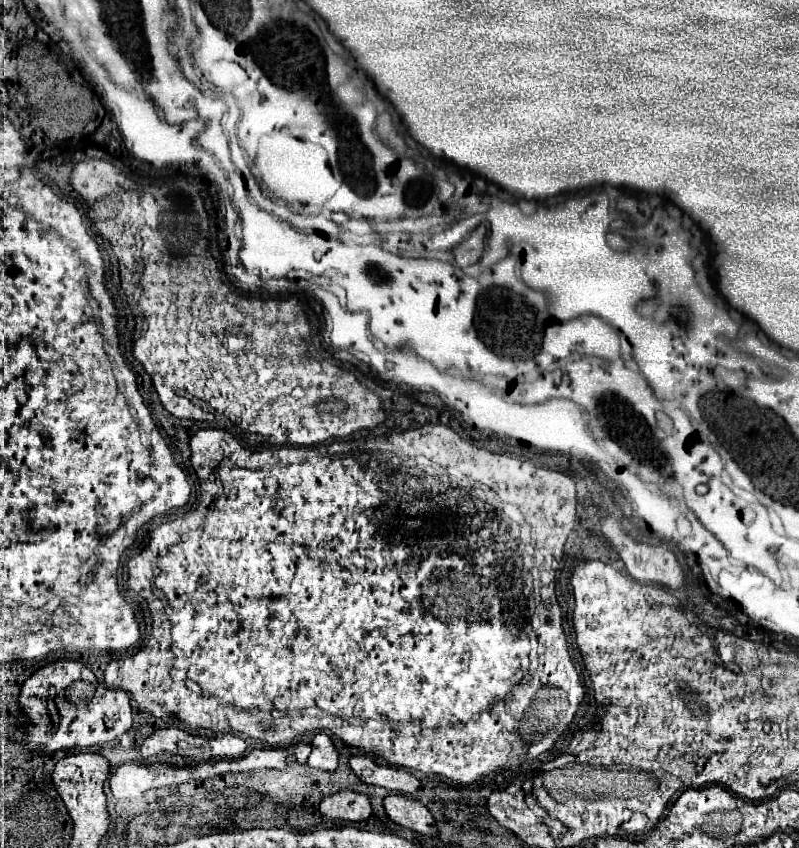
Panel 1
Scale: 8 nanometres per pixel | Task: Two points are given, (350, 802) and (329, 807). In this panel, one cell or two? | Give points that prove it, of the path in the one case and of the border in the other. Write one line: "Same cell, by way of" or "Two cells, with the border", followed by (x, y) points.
Same cell, by way of (337, 800)

